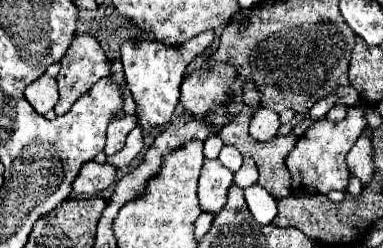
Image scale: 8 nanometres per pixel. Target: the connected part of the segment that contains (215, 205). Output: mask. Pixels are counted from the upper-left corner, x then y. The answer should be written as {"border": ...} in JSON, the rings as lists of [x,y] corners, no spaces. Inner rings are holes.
{"border":[[[205,159],[199,177],[199,189],[197,189],[201,209],[205,213],[217,215],[227,203],[227,191],[231,183],[233,183],[233,173],[227,167],[223,167],[219,159],[215,161]]]}

